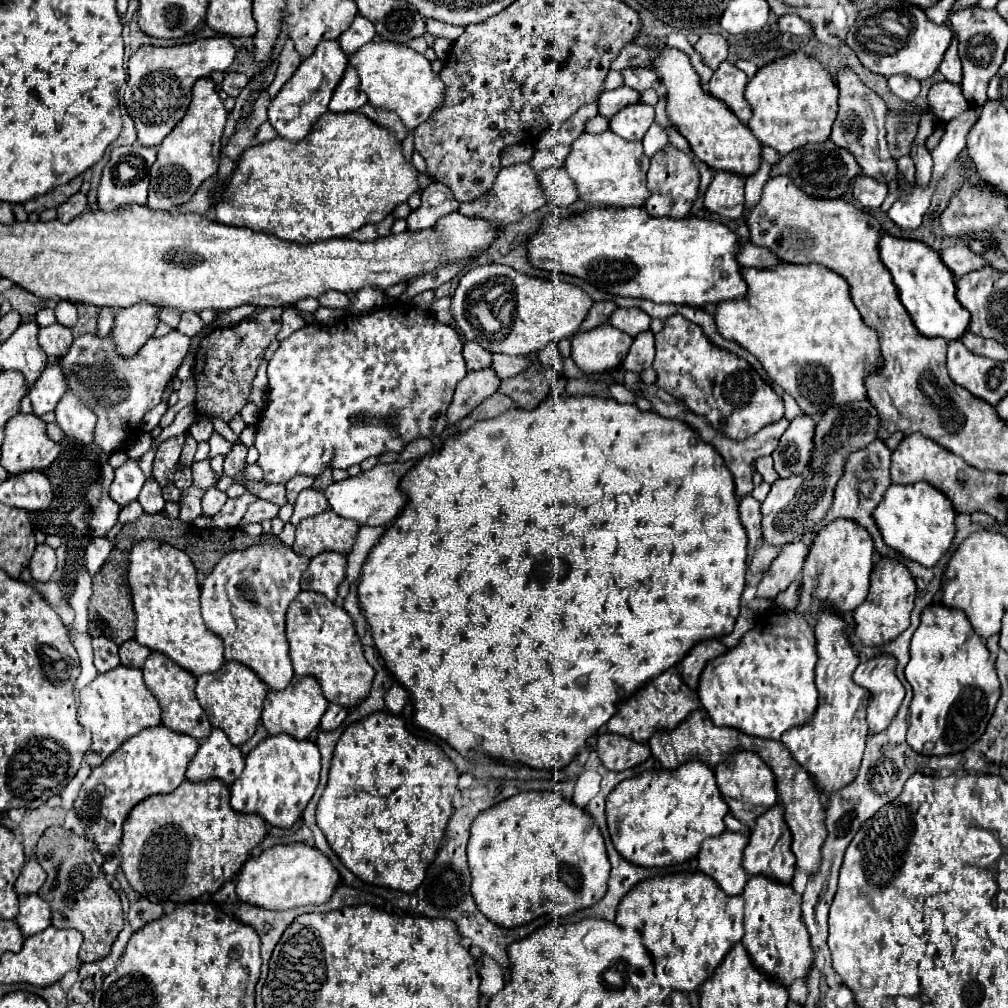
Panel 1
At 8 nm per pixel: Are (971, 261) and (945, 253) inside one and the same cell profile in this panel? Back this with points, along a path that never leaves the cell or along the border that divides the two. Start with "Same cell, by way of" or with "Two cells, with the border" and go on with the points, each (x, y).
Same cell, by way of (958, 256)

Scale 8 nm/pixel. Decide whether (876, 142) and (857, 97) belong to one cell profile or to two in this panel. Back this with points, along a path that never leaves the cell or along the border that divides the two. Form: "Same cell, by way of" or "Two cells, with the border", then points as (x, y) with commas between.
Same cell, by way of (870, 120)

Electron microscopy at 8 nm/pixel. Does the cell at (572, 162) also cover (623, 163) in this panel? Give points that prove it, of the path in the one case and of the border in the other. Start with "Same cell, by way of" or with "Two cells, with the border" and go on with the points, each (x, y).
Same cell, by way of (603, 171)

